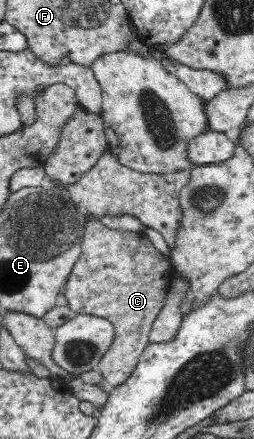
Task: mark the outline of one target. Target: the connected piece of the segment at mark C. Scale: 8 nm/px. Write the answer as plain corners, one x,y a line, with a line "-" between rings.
89,212
84,221
81,256
72,267
63,287
62,296
73,315
96,315
108,319
113,324
114,338
110,348
96,364
96,369
101,372
105,384
111,389
130,376
142,352
148,346
153,322
156,322
158,314
162,312
162,307
166,304
172,268
169,257
159,252
143,231
119,231
104,225
98,216
91,215

